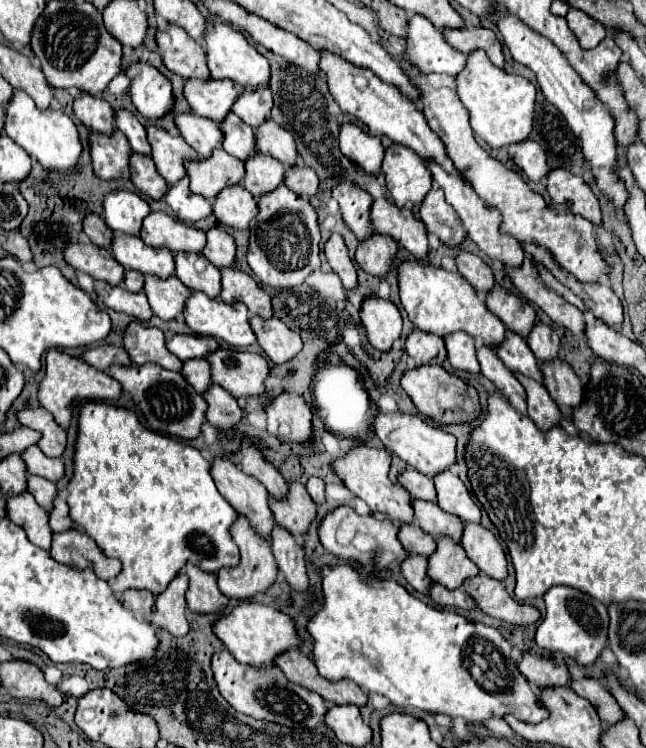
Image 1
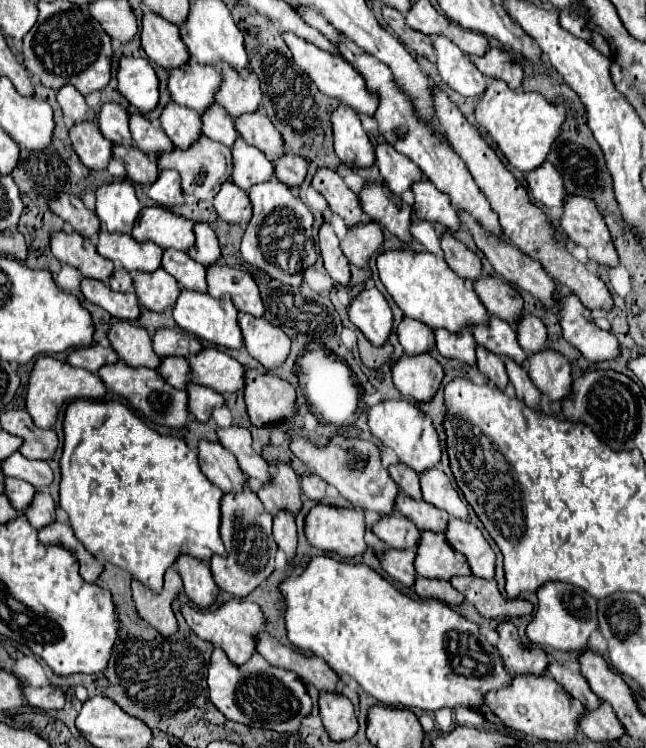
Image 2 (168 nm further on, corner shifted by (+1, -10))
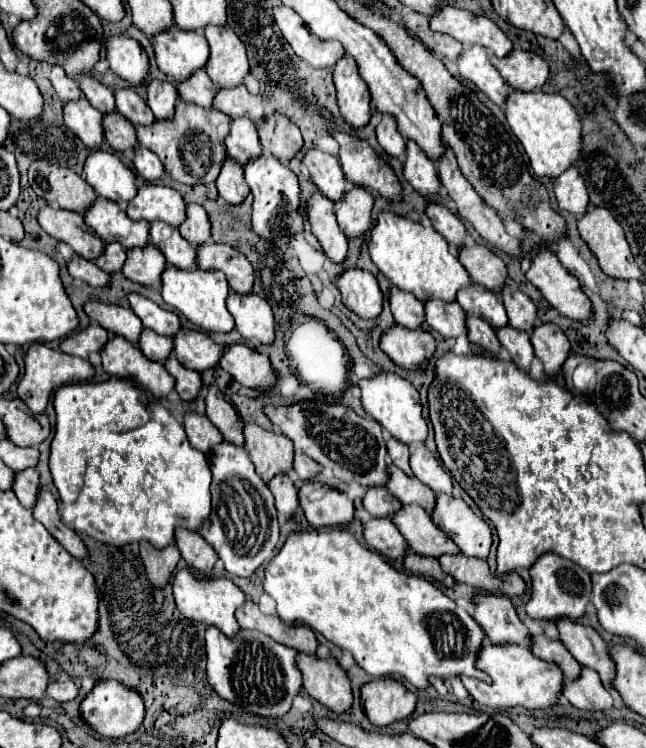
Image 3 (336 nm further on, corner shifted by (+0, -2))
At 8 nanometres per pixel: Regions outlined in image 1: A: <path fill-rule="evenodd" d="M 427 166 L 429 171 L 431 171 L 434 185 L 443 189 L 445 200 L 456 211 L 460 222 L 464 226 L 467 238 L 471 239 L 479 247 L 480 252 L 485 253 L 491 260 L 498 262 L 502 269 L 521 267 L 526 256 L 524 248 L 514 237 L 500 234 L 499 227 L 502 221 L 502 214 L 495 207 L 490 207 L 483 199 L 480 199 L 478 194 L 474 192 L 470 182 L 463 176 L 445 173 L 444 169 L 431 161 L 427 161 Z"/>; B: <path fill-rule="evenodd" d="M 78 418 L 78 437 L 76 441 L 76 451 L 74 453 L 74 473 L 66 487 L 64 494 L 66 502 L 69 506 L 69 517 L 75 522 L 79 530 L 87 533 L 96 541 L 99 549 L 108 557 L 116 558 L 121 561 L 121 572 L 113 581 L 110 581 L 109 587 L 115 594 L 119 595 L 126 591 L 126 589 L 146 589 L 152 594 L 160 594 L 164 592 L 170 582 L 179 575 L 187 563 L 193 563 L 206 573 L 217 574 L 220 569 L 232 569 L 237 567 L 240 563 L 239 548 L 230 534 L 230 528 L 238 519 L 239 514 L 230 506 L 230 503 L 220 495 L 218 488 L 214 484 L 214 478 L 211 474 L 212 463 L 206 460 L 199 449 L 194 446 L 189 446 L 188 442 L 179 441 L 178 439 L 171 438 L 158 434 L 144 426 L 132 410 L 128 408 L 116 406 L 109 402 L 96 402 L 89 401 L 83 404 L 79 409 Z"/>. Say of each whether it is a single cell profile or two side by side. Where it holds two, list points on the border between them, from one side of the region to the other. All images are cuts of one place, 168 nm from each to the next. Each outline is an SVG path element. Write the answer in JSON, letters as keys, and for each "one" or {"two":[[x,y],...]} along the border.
{"A":"one","B":"one"}

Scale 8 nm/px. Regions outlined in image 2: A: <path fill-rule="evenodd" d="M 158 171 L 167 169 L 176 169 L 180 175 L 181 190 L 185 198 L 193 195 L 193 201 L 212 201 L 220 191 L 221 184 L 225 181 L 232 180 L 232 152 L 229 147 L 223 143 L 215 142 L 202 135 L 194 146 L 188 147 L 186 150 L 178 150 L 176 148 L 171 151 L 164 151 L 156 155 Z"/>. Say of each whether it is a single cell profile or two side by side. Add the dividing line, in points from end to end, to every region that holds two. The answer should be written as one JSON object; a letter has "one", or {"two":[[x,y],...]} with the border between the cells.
{"A":"one"}

